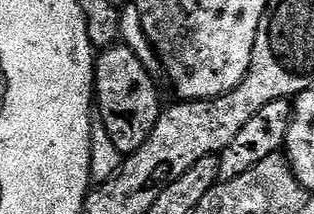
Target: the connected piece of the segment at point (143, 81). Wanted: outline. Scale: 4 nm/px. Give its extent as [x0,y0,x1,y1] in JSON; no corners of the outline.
[94,43,162,154]

